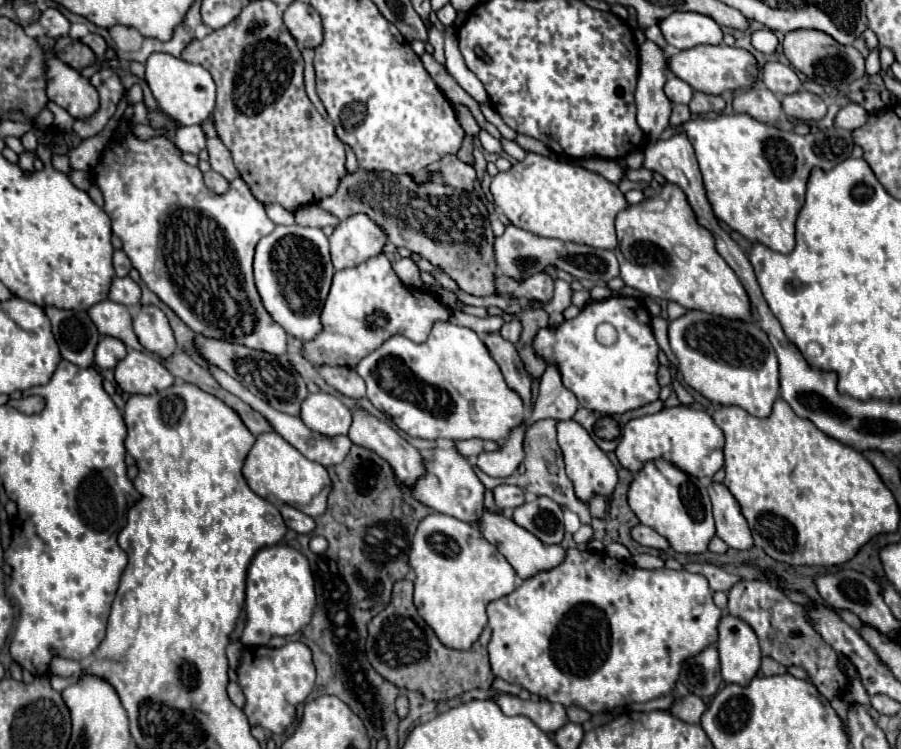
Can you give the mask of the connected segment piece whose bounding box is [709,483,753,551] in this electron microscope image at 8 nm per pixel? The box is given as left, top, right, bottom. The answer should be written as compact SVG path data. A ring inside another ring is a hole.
M711 483L709 497L713 503L717 537L721 537L729 547L739 551L753 547L753 537L751 537L747 519L741 515L741 507L737 499L733 499L729 489L725 485Z

